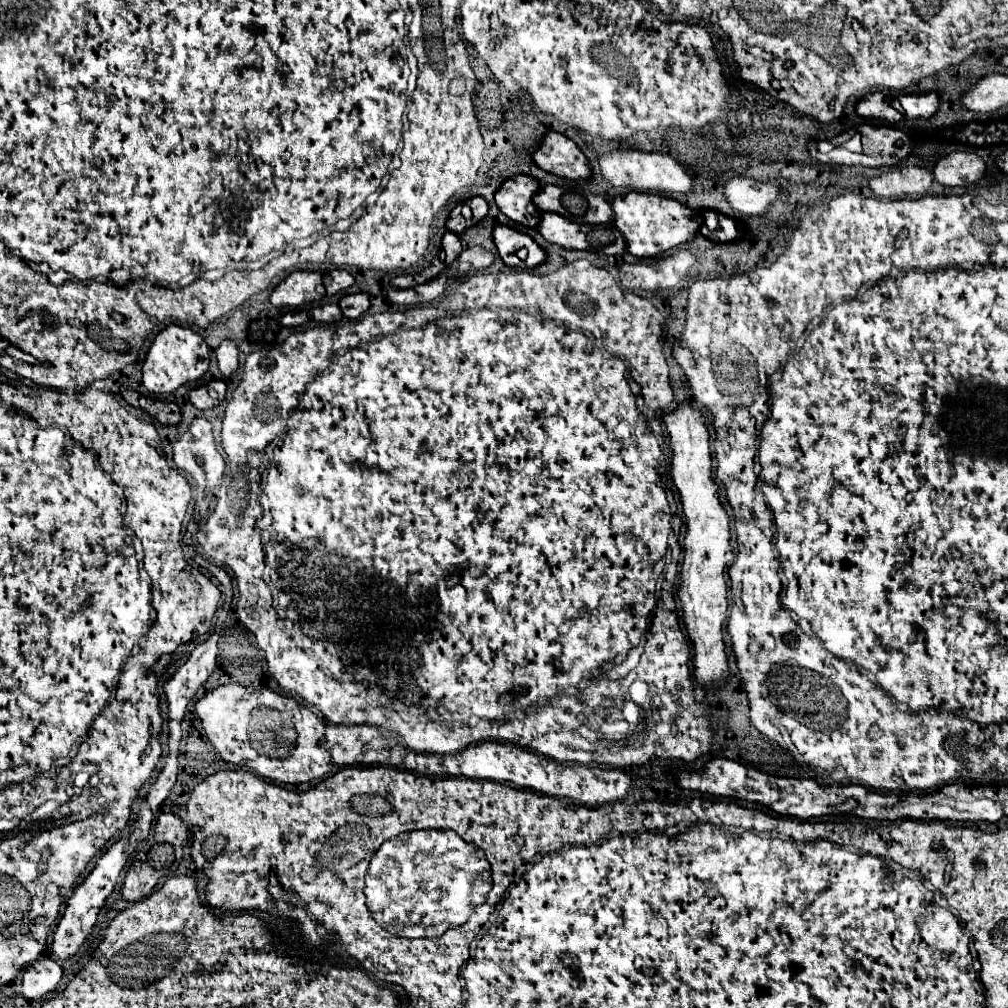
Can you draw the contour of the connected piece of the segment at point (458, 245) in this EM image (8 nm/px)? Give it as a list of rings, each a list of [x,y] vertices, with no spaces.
[[[448,231],[448,233],[444,235],[444,239],[442,239],[442,249],[444,249],[444,253],[448,255],[448,259],[450,259],[450,257],[458,257],[458,255],[464,251],[460,237],[458,237],[456,233],[450,233],[450,231]]]

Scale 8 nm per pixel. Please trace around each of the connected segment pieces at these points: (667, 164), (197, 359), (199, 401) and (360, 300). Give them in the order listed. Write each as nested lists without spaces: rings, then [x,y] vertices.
[[[628,149],[628,151],[614,151],[604,157],[600,157],[600,169],[602,175],[612,183],[612,185],[626,185],[636,191],[646,191],[646,193],[674,193],[674,195],[686,195],[692,191],[692,177],[688,171],[672,159],[670,155],[660,155],[660,153],[646,153],[640,149]]]
[[[170,325],[156,335],[150,347],[142,367],[144,373],[142,381],[150,393],[174,393],[182,385],[202,379],[202,375],[208,371],[208,365],[210,365],[210,349],[206,341],[188,327]]]
[[[200,387],[200,389],[190,391],[190,401],[192,401],[192,405],[194,405],[196,409],[202,409],[202,411],[212,409],[212,407],[218,405],[218,401],[208,395],[208,389],[206,389],[206,387]]]
[[[350,293],[350,295],[346,295],[346,297],[340,299],[342,315],[348,317],[348,319],[360,317],[364,311],[368,311],[368,307],[370,307],[368,293]]]

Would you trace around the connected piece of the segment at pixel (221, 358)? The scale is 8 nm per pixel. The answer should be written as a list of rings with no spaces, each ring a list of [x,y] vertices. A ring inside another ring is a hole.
[[[224,341],[218,349],[216,349],[216,357],[218,357],[218,367],[220,373],[224,377],[230,377],[236,373],[238,369],[238,349],[232,341]]]

